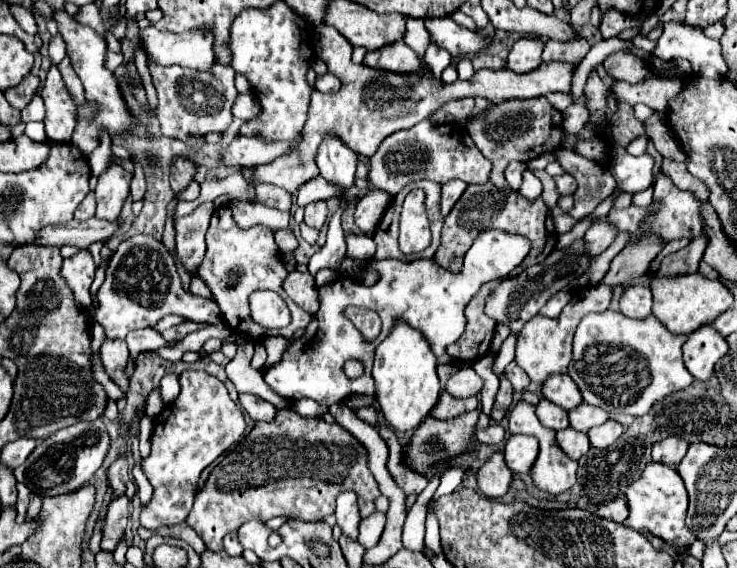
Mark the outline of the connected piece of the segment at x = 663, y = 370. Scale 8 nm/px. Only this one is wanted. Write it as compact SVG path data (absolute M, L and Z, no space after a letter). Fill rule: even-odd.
M612 309L590 313L576 329L574 357L568 375L578 385L586 403L638 417L648 413L658 399L682 391L694 381L682 363L680 347L684 341L684 335L670 333L654 315L648 315L646 319L630 319ZM636 371L638 379L634 377L634 381L630 381L628 377Z

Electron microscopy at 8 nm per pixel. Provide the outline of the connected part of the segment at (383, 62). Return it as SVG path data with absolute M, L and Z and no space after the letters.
M396 41L378 51L370 51L364 57L364 65L382 71L396 71L402 75L420 75L420 61L404 41Z

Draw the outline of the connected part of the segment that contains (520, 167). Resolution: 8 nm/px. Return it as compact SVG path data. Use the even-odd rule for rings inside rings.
M510 163L504 171L506 175L506 181L510 183L510 187L516 191L520 187L520 181L522 181L522 171L526 169L526 163Z

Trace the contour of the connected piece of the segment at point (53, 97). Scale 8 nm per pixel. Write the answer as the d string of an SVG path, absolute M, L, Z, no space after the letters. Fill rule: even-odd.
M54 65L48 71L40 95L46 103L44 125L48 139L54 143L70 145L70 135L74 133L76 127L76 105L68 99L68 93L62 85L62 77Z

